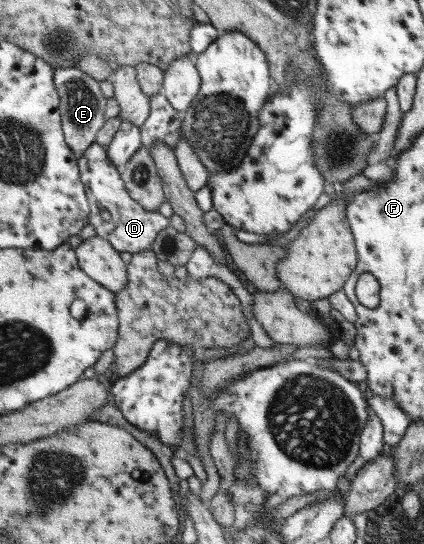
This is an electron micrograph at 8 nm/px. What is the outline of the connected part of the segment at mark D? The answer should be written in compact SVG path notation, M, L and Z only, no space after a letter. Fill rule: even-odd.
M93 144L79 158L79 168L84 184L87 185L88 202L91 205L89 224L94 227L97 236L104 237L118 252L128 251L132 255L152 248L154 241L162 230L170 227L170 218L160 212L146 210L130 196L126 189L121 170L116 169L110 162L106 147Z

